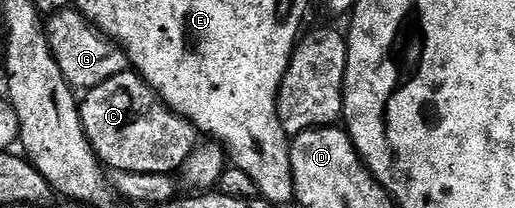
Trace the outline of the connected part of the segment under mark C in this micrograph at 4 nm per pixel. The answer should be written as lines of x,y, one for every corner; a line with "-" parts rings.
137,71
117,74
87,90
80,108
90,146
99,162
110,171
174,175
193,155
200,141
194,124
172,112

